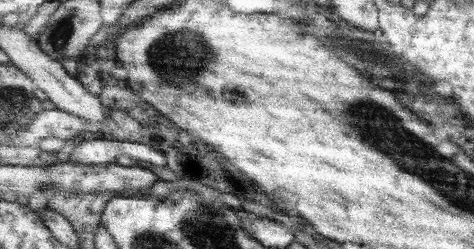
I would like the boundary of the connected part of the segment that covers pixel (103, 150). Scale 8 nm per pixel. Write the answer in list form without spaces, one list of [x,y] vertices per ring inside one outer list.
[[[78,141],[70,153],[70,162],[78,165],[116,164],[120,153],[130,153],[130,143],[112,141]]]

